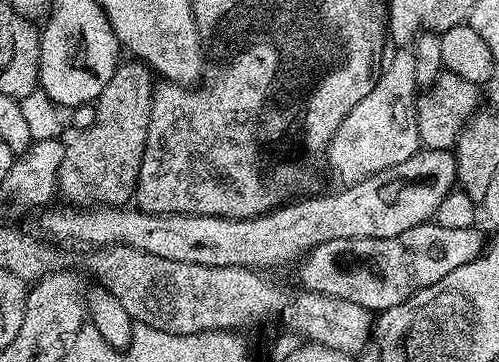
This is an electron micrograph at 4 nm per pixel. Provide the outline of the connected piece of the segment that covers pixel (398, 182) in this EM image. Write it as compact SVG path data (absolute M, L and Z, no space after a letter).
M420 149L412 157L408 157L408 161L402 161L400 165L396 165L387 171L376 173L371 179L361 179L358 183L352 183L343 186L343 191L334 191L331 195L318 195L315 199L306 199L303 203L291 205L283 205L276 211L270 211L267 215L260 215L255 219L221 219L218 215L149 215L146 211L139 211L133 206L124 207L75 207L73 205L61 205L62 207L51 206L42 212L42 231L49 242L63 249L79 249L78 247L86 247L85 249L97 249L99 247L108 247L111 245L121 245L123 247L131 247L132 249L140 249L149 255L156 257L164 257L168 261L180 261L188 265L208 265L209 267L248 267L251 269L266 269L262 267L282 267L285 263L301 260L303 256L320 246L324 241L336 241L337 239L383 239L384 237L396 237L400 233L404 233L408 229L412 229L421 223L429 223L434 218L436 209L440 209L440 201L444 201L444 197L448 197L448 193L455 190L457 177L457 161L450 151L428 151Z

